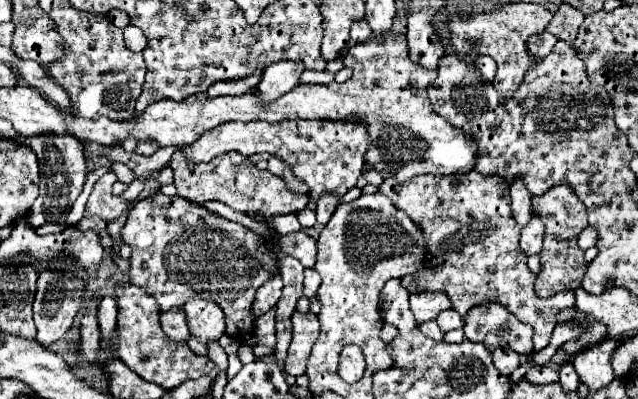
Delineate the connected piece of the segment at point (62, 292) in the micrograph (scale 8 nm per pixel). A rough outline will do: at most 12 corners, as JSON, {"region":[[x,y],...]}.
{"region":[[44,269],[34,299],[36,341],[72,325],[84,281]]}

